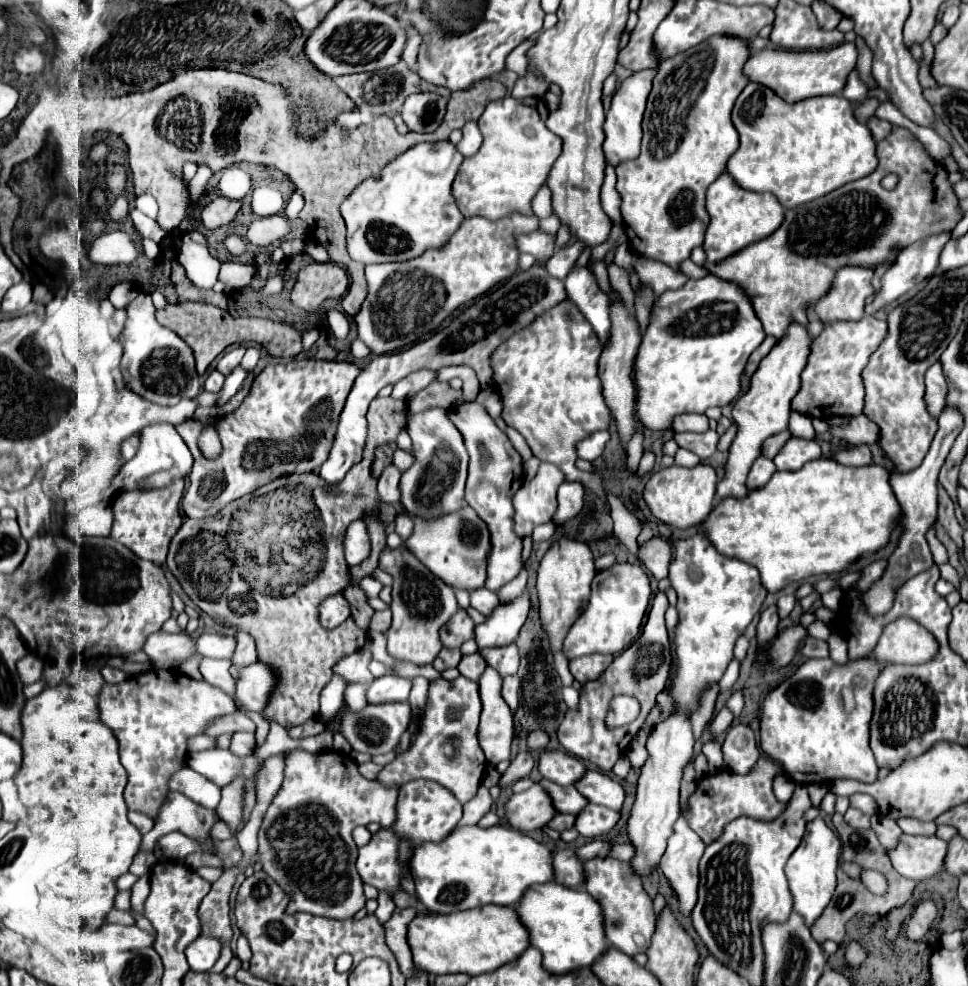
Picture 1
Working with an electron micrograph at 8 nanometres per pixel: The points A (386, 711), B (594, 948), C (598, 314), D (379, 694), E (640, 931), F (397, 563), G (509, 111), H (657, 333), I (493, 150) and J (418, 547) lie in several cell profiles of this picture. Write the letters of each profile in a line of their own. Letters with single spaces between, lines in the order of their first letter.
A
B
C
D
E
F
G I
H
J

